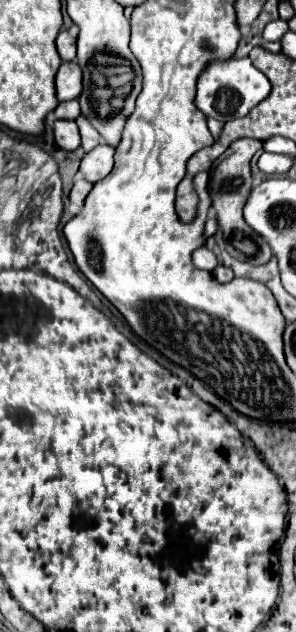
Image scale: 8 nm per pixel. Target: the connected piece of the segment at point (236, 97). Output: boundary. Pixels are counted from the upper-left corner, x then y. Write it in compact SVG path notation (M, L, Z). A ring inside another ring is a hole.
M248 58L242 60L226 60L226 62L212 62L206 72L202 72L198 80L198 94L196 94L196 106L210 118L216 120L232 120L232 118L244 118L254 106L258 106L262 100L270 96L270 80L252 66Z

